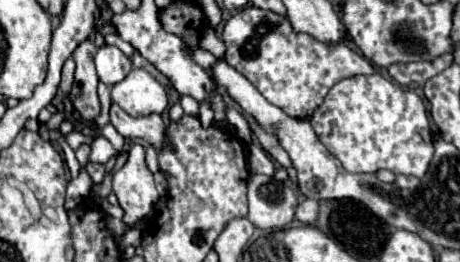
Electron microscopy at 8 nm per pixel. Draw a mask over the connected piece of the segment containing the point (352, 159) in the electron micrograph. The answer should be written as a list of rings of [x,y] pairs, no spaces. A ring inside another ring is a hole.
[[[380,73],[338,81],[310,117],[310,125],[348,173],[376,173],[380,169],[390,169],[396,175],[424,177],[434,155],[422,99],[414,91],[384,79]]]

